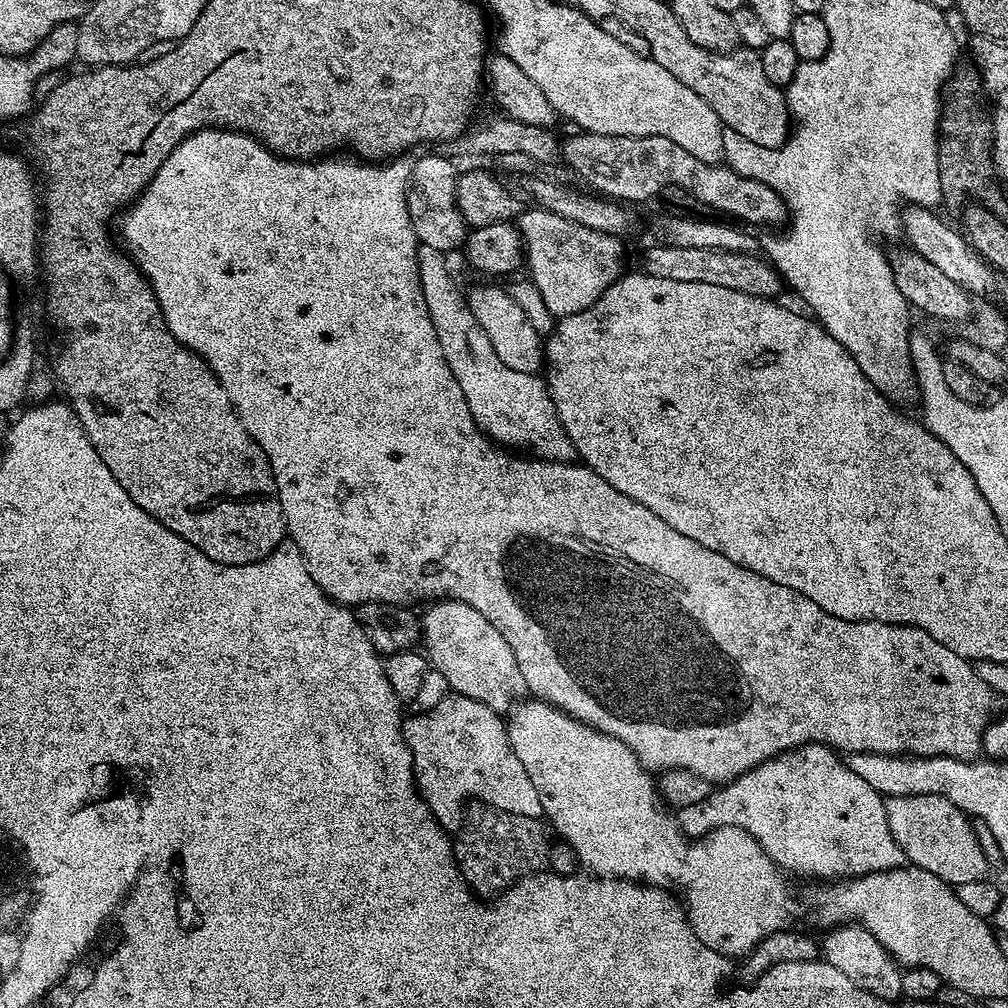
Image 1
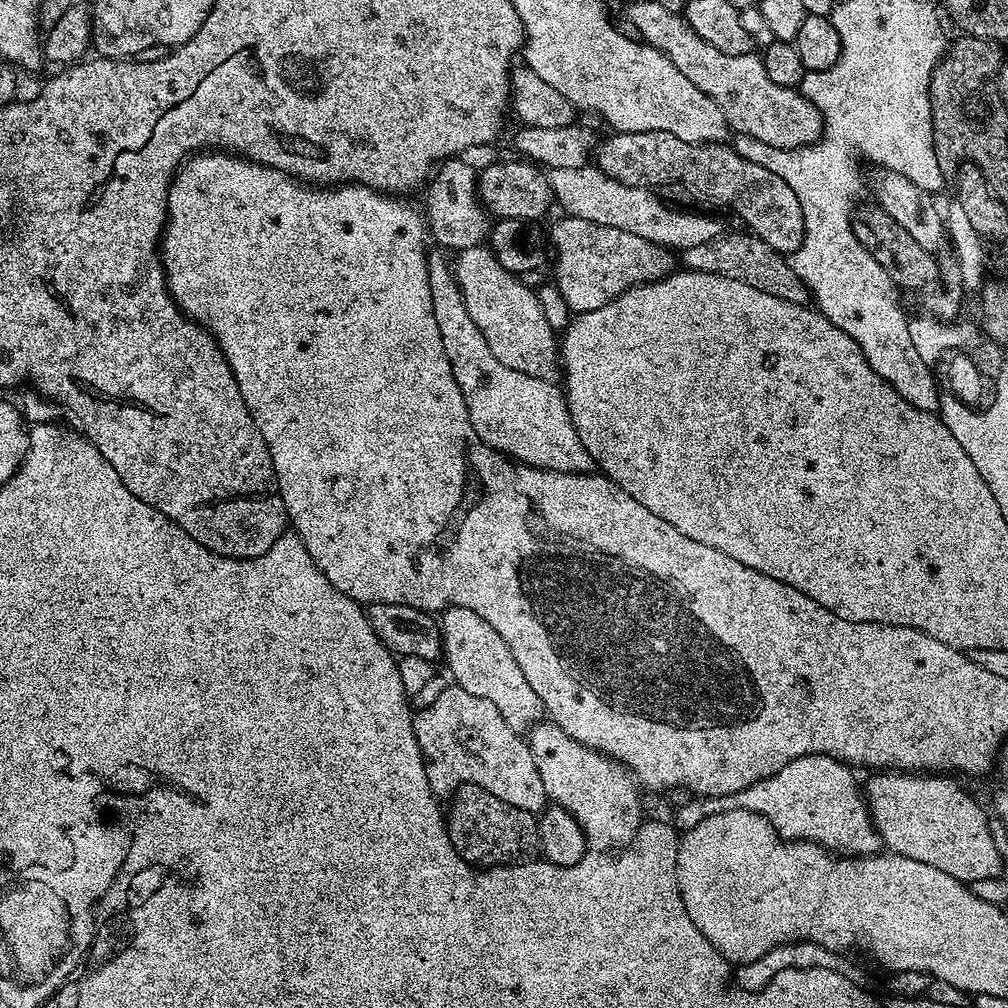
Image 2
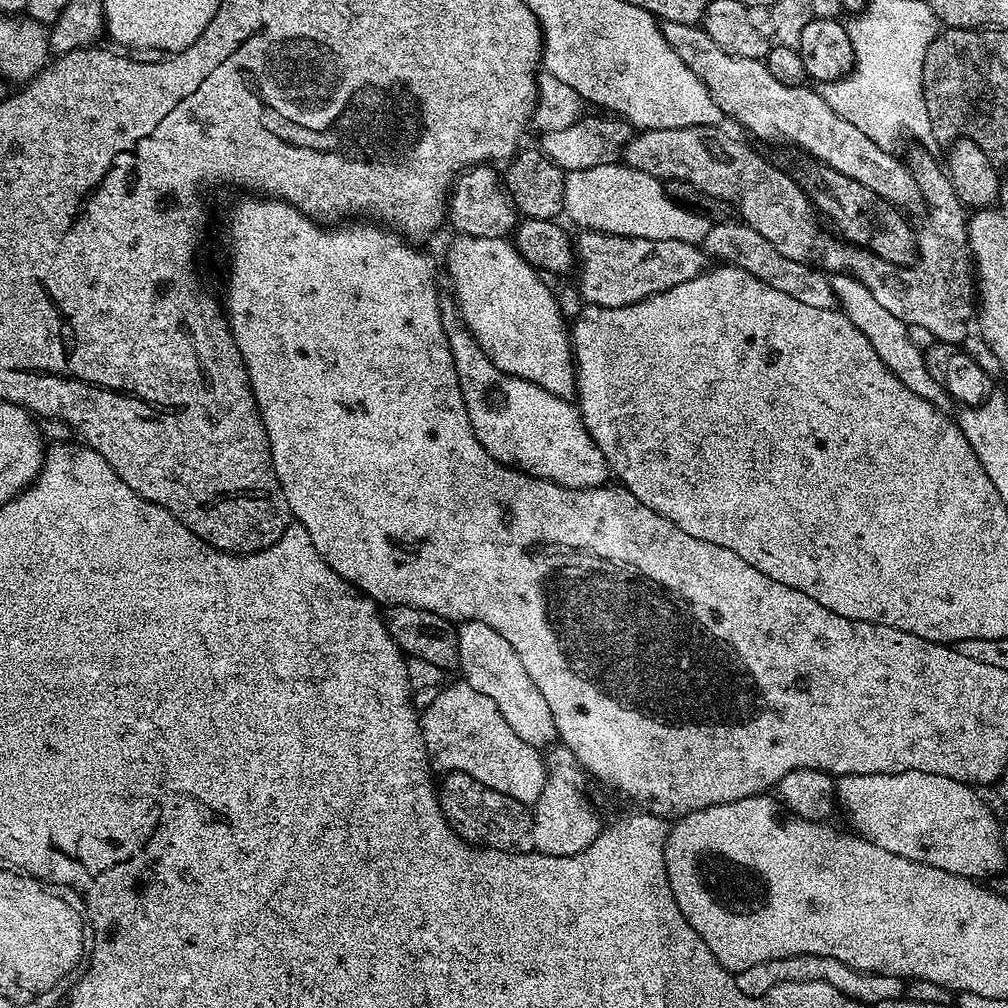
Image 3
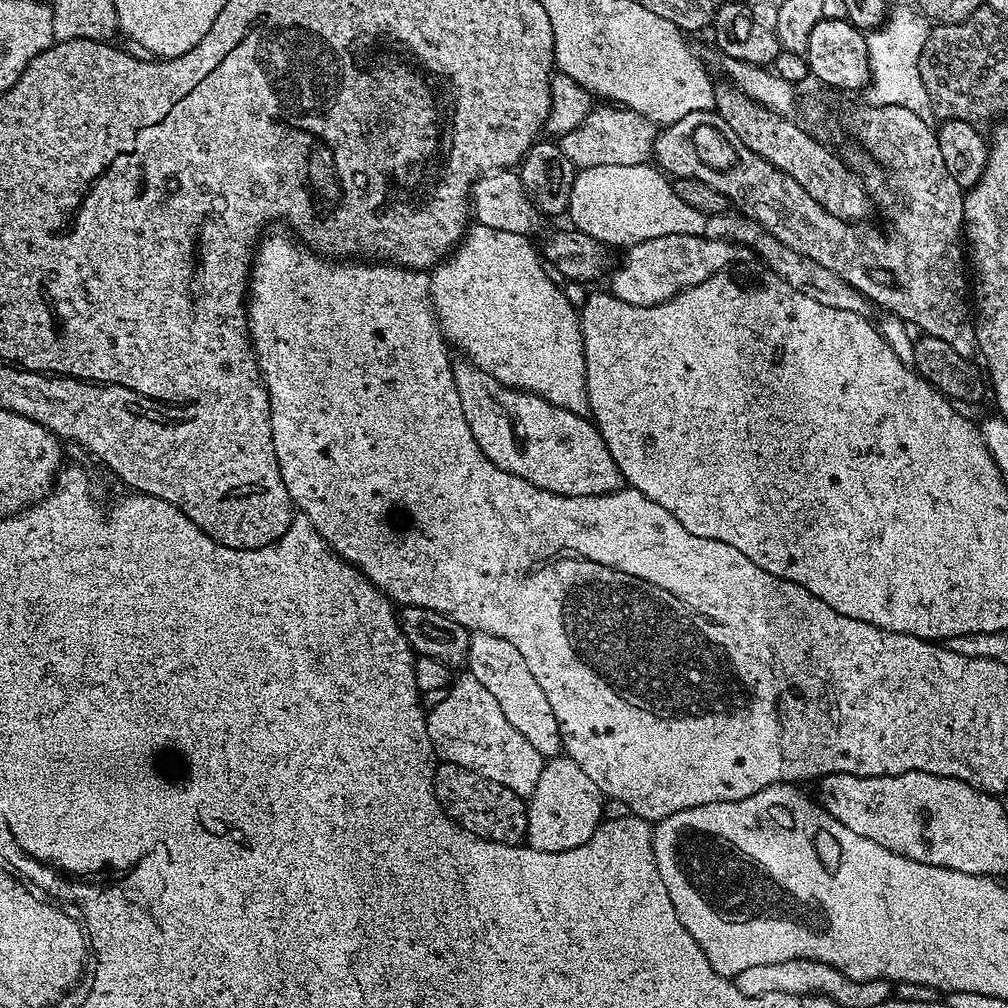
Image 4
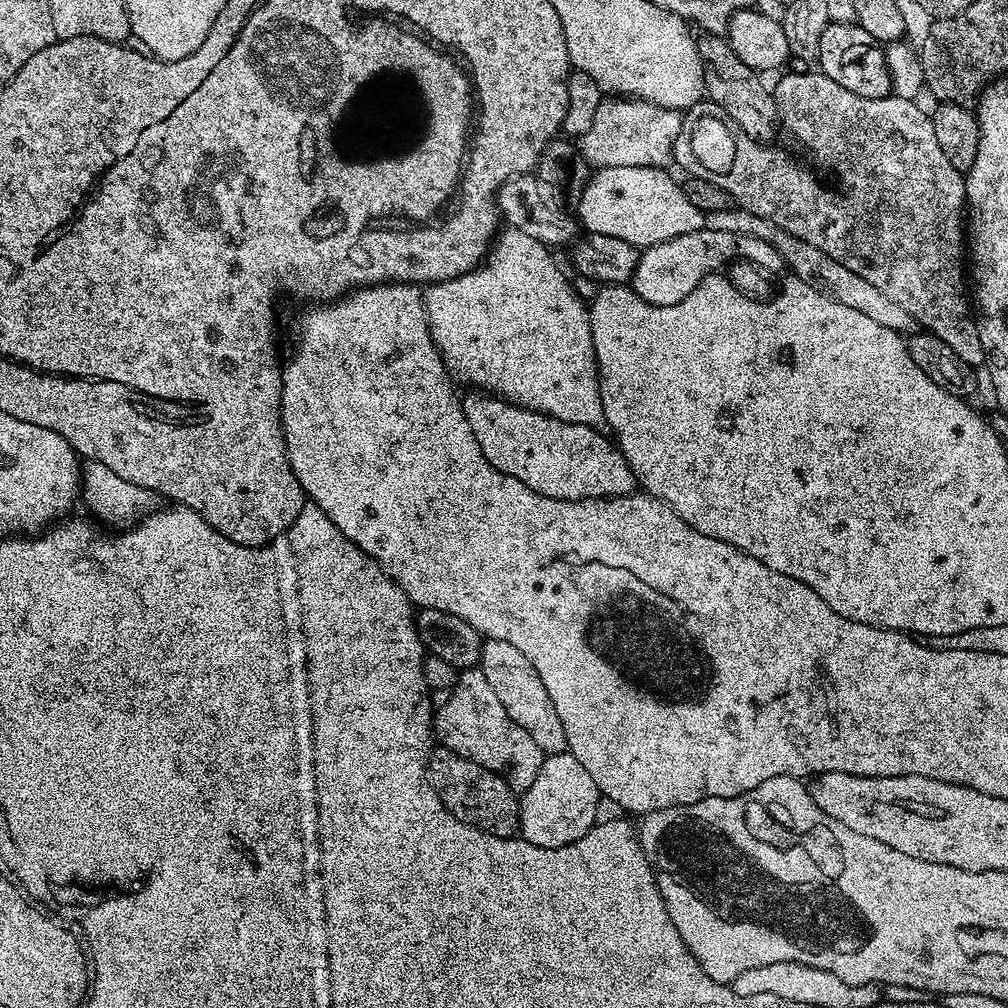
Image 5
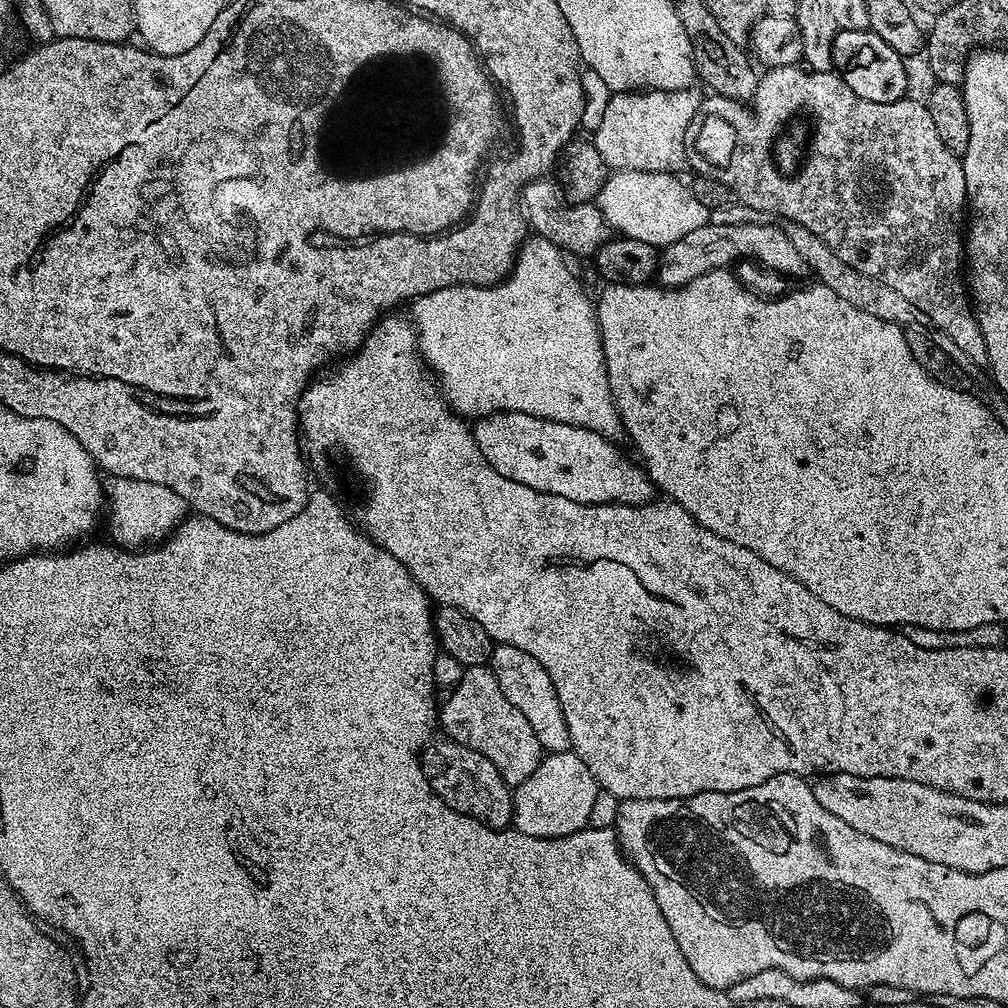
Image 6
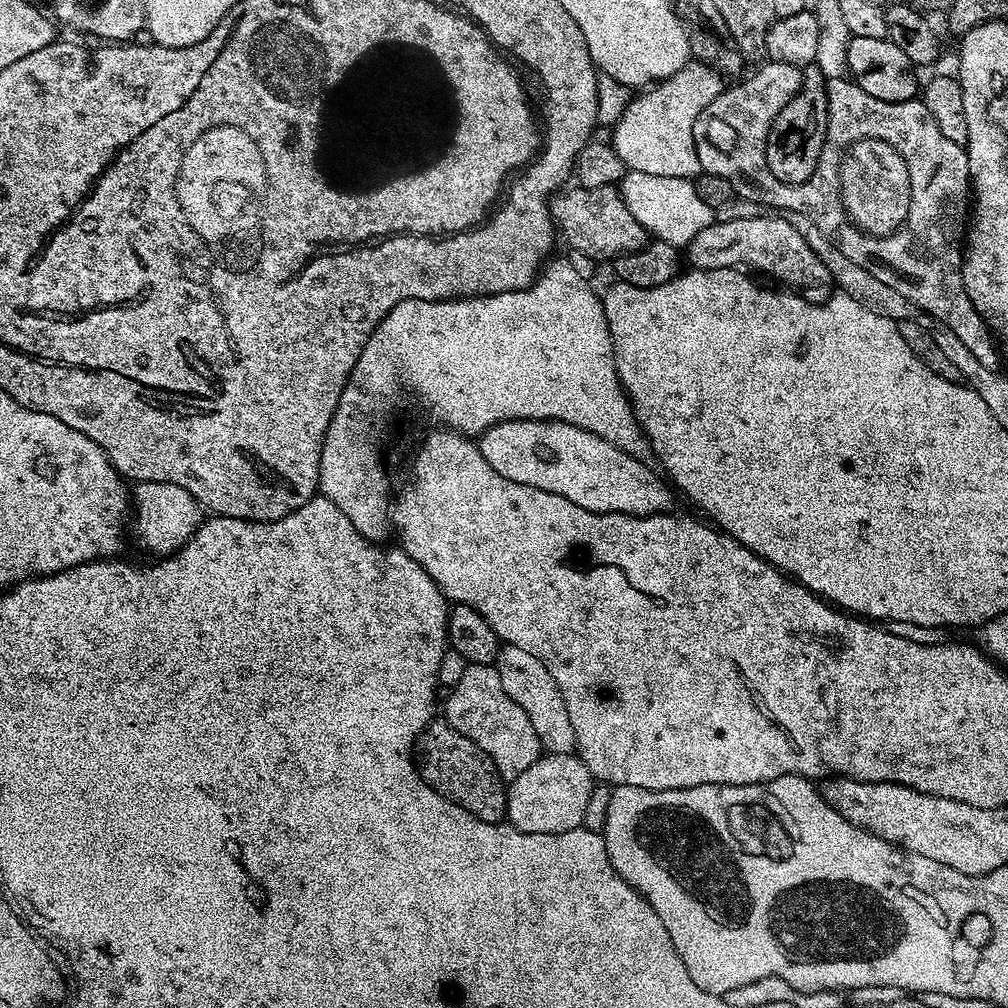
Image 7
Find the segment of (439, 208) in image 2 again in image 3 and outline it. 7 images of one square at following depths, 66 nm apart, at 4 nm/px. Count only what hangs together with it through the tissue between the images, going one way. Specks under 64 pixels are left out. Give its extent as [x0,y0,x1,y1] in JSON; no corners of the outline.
[446,163,518,238]

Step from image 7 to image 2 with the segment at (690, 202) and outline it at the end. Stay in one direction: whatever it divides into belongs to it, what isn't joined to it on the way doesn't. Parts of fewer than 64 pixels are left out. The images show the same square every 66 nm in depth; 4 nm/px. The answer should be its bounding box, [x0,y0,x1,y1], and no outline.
[548,166,726,252]

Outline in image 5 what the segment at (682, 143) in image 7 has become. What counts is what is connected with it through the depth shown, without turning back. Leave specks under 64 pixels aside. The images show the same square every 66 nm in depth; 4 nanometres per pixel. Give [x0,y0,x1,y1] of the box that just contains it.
[578,98,682,169]

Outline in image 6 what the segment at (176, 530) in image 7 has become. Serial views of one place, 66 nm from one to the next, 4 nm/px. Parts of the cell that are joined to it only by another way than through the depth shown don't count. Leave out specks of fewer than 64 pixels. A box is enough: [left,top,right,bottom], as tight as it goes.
[101,473,188,551]

